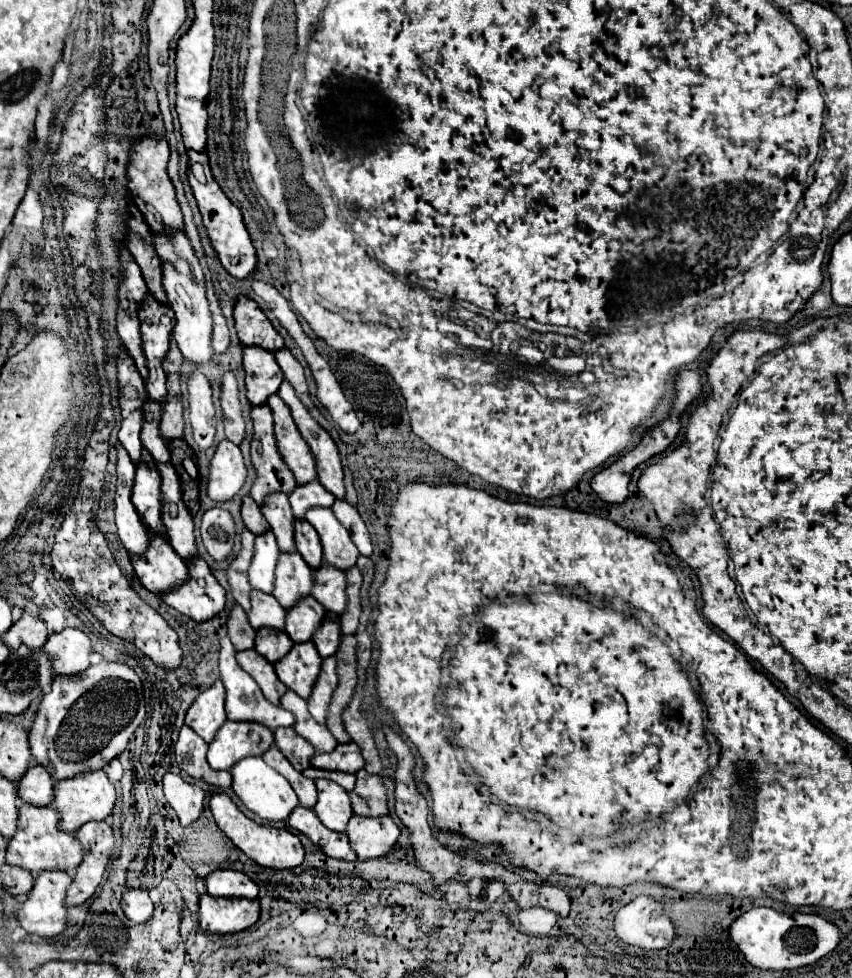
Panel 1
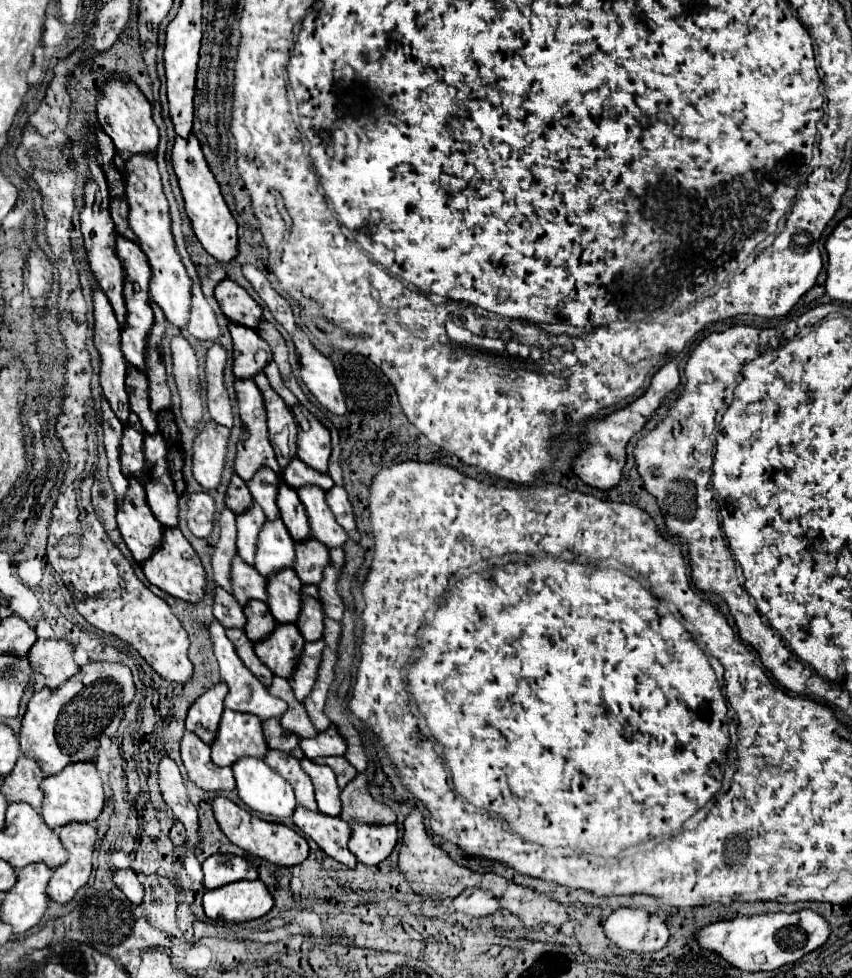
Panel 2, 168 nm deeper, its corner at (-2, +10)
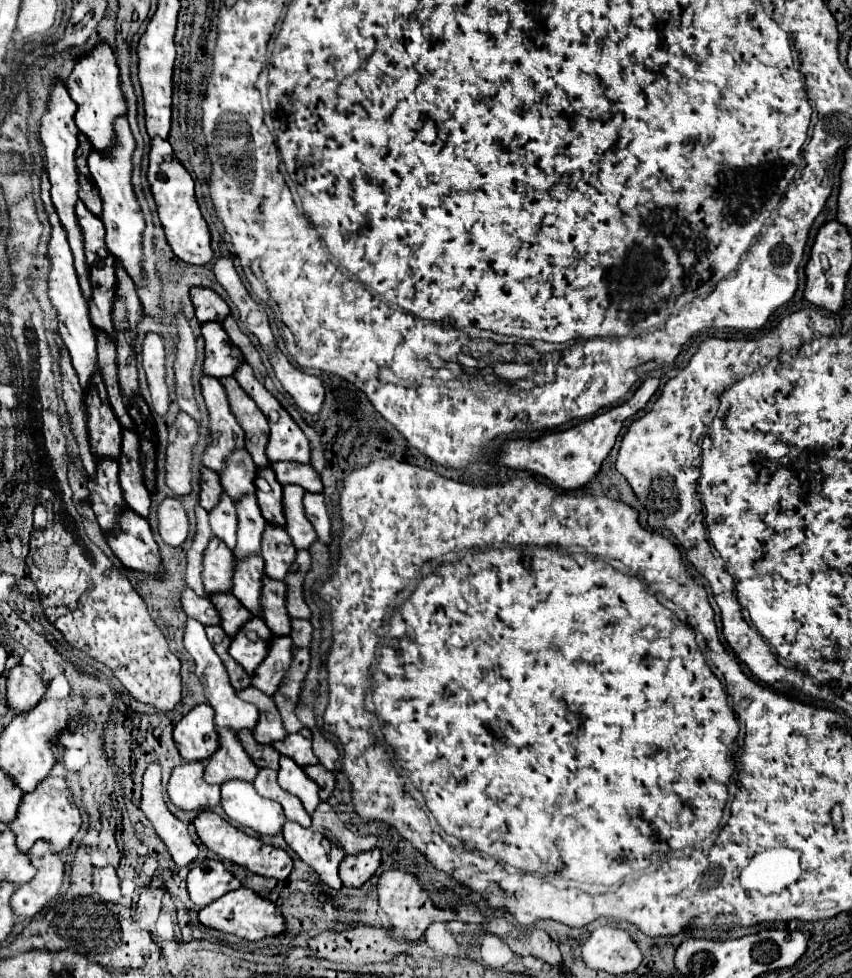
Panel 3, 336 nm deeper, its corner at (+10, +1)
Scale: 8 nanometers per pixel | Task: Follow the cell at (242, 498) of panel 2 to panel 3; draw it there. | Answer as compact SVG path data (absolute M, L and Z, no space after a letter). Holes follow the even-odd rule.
M200 467L200 495L198 495L198 503L210 511L216 503L218 503L218 497L222 493L220 489L220 481L218 481L218 473L212 471L212 469L206 469L206 467Z

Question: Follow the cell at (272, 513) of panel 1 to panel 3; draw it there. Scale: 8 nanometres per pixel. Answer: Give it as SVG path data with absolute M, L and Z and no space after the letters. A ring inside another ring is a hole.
M236 449L226 457L226 465L220 471L222 489L232 499L238 499L242 493L254 493L254 473L256 465L250 461L246 449Z

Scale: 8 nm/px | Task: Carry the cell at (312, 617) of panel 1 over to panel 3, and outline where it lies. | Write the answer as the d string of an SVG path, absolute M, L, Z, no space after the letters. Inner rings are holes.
M250 555L244 559L234 557L232 593L246 605L252 615L262 615L260 609L260 587L264 575L264 561L260 555Z

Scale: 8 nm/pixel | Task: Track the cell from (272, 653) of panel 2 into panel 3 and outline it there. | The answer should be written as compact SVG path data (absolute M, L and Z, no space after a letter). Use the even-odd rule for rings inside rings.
M260 617L246 621L246 625L242 625L242 629L234 635L230 643L230 655L246 669L248 675L252 675L266 657L270 637L272 633L266 629L266 623Z

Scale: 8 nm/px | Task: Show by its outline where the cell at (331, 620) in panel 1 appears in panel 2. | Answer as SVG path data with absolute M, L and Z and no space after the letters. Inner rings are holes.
M306 584L306 592L302 592L302 598L304 598L302 616L296 626L300 628L302 636L308 642L316 642L324 634L324 618L326 618L320 596L318 596L318 588L312 584Z

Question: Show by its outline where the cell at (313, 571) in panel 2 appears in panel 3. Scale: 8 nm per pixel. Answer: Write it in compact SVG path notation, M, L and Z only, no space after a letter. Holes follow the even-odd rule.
M268 525L262 533L260 555L264 559L264 569L268 577L282 581L296 557L296 549L288 537L288 533L278 525Z

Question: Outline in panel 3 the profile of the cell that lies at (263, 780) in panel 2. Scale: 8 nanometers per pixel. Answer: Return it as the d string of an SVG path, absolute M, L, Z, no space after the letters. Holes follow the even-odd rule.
M226 781L220 805L230 821L250 827L260 835L278 835L286 823L282 805L260 797L254 785L246 781Z

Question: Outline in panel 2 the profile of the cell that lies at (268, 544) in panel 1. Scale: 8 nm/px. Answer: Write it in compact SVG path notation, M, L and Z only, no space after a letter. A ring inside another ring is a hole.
M254 504L244 514L238 514L238 554L250 566L254 566L258 534L264 522L266 522L266 514L262 512L262 508L258 508L258 504Z

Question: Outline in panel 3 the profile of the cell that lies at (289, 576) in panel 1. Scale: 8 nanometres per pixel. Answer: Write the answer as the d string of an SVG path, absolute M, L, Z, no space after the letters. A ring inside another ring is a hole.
M254 493L242 495L234 503L238 513L238 545L234 553L238 557L248 557L250 553L258 553L258 543L262 539L262 529L266 525L266 519L258 509Z

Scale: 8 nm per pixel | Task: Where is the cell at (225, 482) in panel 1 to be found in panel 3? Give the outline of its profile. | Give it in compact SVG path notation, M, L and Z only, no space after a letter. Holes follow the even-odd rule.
M180 411L170 425L166 447L166 485L176 495L190 493L190 457L198 435L198 423Z

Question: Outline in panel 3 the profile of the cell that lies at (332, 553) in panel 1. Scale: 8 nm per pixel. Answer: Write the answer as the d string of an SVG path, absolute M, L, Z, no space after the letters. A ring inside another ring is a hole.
M300 485L284 487L284 517L286 517L286 533L290 535L296 549L308 549L316 541L316 533L302 509L304 489Z

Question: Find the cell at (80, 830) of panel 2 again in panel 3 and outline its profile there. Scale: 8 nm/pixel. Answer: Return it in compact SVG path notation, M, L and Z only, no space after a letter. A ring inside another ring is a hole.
M38 841L28 855L30 863L36 867L36 875L32 881L20 885L10 899L10 907L18 917L34 917L58 895L64 877L64 863L58 853L50 851L50 845Z

